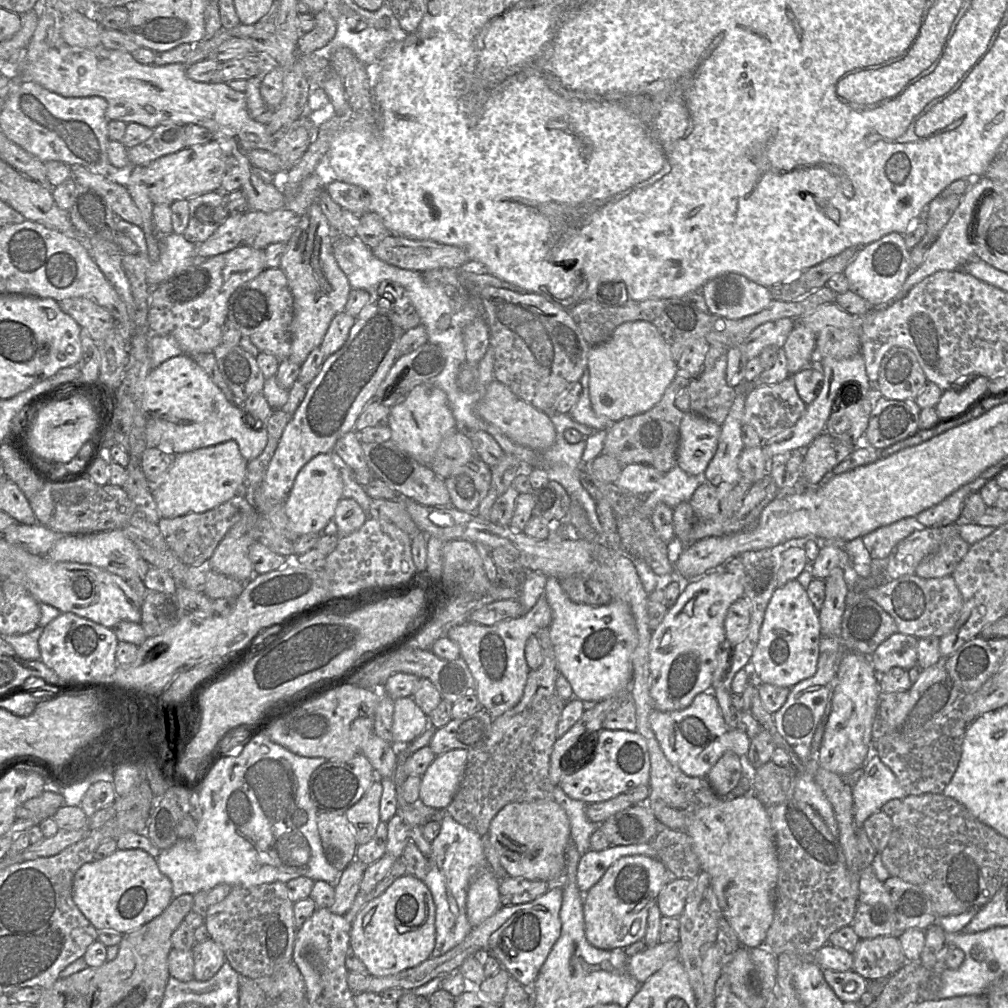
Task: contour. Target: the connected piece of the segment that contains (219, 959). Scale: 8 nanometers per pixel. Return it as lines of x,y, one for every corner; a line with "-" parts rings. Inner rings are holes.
211,939
195,943
191,949
194,961
194,979
207,981
225,962
223,950

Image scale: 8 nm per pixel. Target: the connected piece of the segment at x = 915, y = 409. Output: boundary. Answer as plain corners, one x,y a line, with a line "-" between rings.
874,399
864,443
883,450
919,431
921,409
915,400

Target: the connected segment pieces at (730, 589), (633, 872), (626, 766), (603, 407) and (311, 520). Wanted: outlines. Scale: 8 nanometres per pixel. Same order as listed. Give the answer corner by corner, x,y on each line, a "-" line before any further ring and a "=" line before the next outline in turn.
727,571
708,572
697,581
690,582
686,589
680,593
676,603
670,607
664,616
662,622
652,631
649,645
650,658
650,697
652,699
653,709
660,711
675,711
687,708
699,693
704,692
712,686
712,676
716,665
716,656
720,644
726,640
724,622
729,607
744,595
744,585
742,575
734,575
=
644,855
624,856
614,862
605,872
599,882
583,896
583,912
585,921
585,936
594,947
603,950
626,948
643,940
647,929
648,910
656,903
661,889
674,877
664,864
657,858
=
603,728
595,735
588,735
587,737
580,738
574,745
573,749
578,747
580,744
582,744
581,748
583,749
581,758
574,762
574,767
571,767
570,770
568,768
569,762
567,763
567,767
564,763
564,759
568,753
562,757
563,768
567,769
568,775
565,775
560,779
559,786
570,798
583,801
587,804
602,802
614,798
621,793
626,793
635,787
649,785
650,757
648,747
643,736
637,731
612,730
=
646,321
626,322
606,342
591,347
587,369
594,412
614,422
652,409
678,374
669,346
657,328
=
332,452
313,457
297,474
292,489
284,501
285,512
292,530
299,536
309,533
322,533
333,518
336,506
343,492
341,472
333,459

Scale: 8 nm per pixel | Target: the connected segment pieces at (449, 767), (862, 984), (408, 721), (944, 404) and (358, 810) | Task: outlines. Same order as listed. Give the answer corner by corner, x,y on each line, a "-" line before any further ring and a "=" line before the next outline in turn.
453,749
437,755
421,776
420,800
434,809
446,809
464,775
467,750
=
823,969
822,972
825,981
844,1003
860,1001
868,989
869,981
853,970
841,972
=
412,697
394,700
392,724
393,743
398,747
407,745
428,728
429,716
415,703
=
984,376
972,378
965,385
958,385
956,389
943,391
938,404
935,406
938,419
954,415
962,411
971,401
988,389
988,378
=
376,779
362,798
351,806
345,815
353,825
358,845
369,842
376,833
380,820
380,800
383,787
380,779

